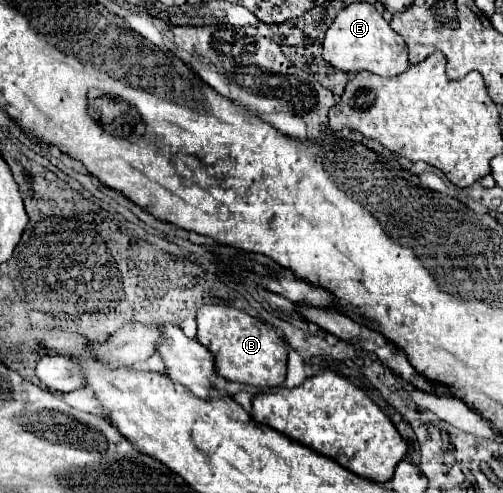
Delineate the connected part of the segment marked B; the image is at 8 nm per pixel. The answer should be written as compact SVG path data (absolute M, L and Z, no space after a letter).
M216 303L200 307L196 319L198 319L196 339L212 353L214 367L226 381L236 381L260 389L270 389L284 383L288 347L270 325L258 321L256 317L250 317L240 309Z

